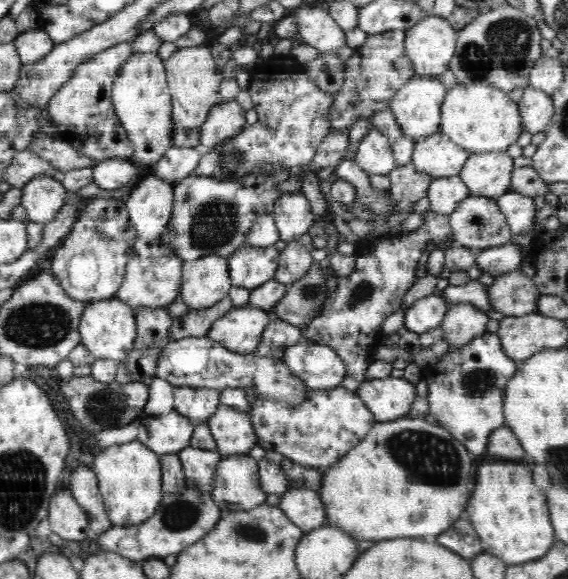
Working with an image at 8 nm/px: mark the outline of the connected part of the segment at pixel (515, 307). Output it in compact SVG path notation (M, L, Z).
M520 267L496 277L490 287L490 306L505 316L522 317L538 312L538 299L541 298L534 280L522 273Z

